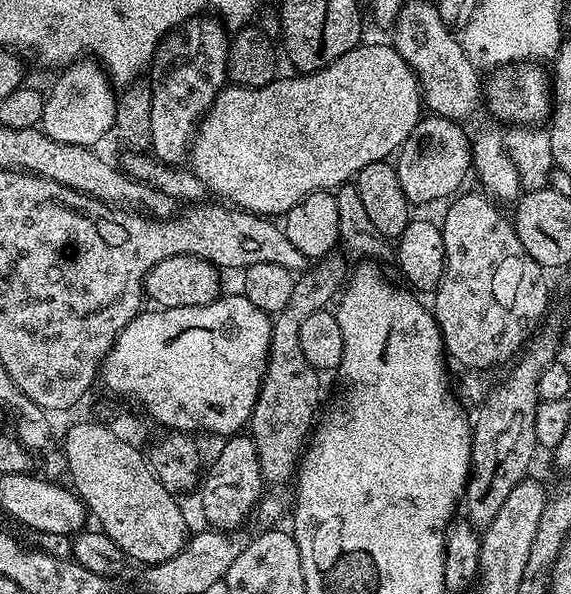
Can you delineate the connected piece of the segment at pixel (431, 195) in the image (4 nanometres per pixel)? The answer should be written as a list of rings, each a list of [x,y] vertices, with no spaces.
[[[432,114],[417,121],[415,130],[411,130],[395,156],[399,186],[403,186],[403,194],[413,206],[452,197],[465,175],[470,175],[472,163],[473,150],[466,129],[456,120]]]

